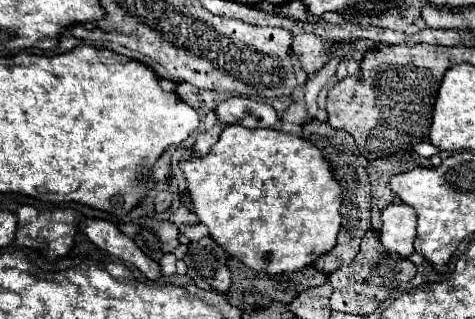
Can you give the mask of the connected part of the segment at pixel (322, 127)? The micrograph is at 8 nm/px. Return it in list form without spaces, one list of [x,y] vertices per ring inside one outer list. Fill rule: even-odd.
[[[312,120],[304,124],[304,132],[302,136],[306,140],[310,140],[316,148],[322,150],[324,158],[328,160],[336,180],[342,184],[344,190],[344,200],[342,200],[342,228],[338,232],[338,244],[334,250],[330,250],[326,256],[318,258],[312,266],[324,274],[332,274],[336,270],[340,270],[340,266],[346,266],[348,262],[352,262],[352,258],[358,252],[360,240],[366,234],[366,230],[370,228],[370,182],[368,182],[368,172],[366,172],[366,164],[368,160],[358,152],[354,138],[344,132],[344,130],[334,130],[328,126],[328,122],[320,122],[320,120]]]

